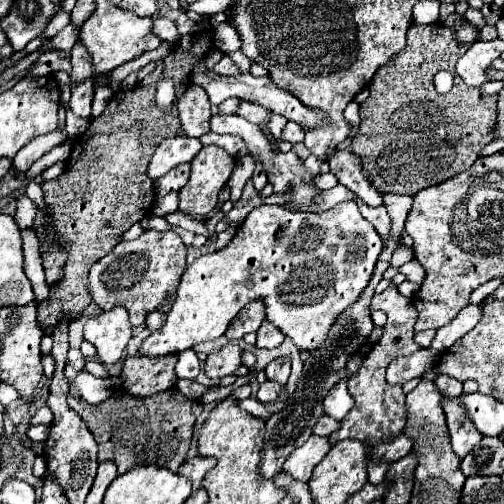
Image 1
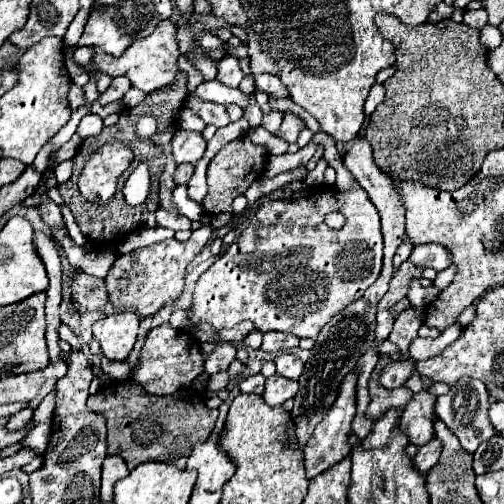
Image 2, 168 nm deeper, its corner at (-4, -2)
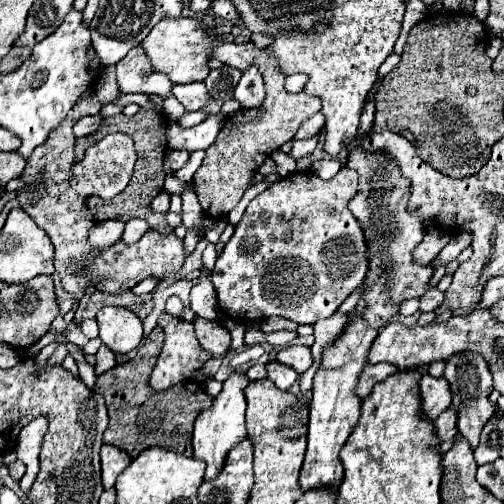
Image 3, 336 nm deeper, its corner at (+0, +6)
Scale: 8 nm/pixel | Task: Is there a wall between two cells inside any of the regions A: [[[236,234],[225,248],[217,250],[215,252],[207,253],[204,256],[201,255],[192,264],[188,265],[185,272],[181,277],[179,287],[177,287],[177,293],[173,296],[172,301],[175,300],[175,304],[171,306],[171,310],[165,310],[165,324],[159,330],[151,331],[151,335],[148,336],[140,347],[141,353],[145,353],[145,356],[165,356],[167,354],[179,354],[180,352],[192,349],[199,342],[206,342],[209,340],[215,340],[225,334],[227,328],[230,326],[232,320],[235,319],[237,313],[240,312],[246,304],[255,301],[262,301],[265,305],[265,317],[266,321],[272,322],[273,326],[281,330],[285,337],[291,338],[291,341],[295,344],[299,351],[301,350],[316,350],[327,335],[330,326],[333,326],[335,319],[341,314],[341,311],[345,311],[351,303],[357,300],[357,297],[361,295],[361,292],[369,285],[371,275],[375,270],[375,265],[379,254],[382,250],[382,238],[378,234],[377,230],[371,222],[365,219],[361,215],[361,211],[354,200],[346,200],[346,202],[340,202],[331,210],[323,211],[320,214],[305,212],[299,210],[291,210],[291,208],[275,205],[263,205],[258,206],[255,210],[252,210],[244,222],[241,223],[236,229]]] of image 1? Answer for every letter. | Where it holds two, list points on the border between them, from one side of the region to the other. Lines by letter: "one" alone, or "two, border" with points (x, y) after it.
A: one

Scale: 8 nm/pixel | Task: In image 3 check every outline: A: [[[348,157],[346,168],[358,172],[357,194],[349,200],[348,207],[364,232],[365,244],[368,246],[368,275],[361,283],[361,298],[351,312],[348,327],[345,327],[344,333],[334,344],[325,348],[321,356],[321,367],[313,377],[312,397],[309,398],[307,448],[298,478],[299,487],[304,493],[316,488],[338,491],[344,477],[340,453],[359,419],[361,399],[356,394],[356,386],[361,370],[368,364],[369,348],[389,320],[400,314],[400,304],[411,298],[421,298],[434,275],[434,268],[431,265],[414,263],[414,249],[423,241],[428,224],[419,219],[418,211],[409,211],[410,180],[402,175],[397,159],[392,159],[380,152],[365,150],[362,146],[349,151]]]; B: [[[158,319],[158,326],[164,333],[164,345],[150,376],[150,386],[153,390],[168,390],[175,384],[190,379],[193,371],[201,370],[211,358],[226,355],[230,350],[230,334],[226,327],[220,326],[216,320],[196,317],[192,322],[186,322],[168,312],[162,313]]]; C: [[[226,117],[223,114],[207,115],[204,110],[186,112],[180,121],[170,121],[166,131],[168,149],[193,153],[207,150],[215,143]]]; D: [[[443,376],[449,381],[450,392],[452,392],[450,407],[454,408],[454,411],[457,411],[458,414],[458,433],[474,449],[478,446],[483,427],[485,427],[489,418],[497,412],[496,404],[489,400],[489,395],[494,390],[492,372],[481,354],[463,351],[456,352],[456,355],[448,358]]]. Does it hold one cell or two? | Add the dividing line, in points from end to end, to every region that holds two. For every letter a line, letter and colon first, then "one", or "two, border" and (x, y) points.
A: one
B: two, border (192, 322), (196, 340), (213, 357)
C: two, border (208, 117), (185, 128), (179, 122)
D: one

